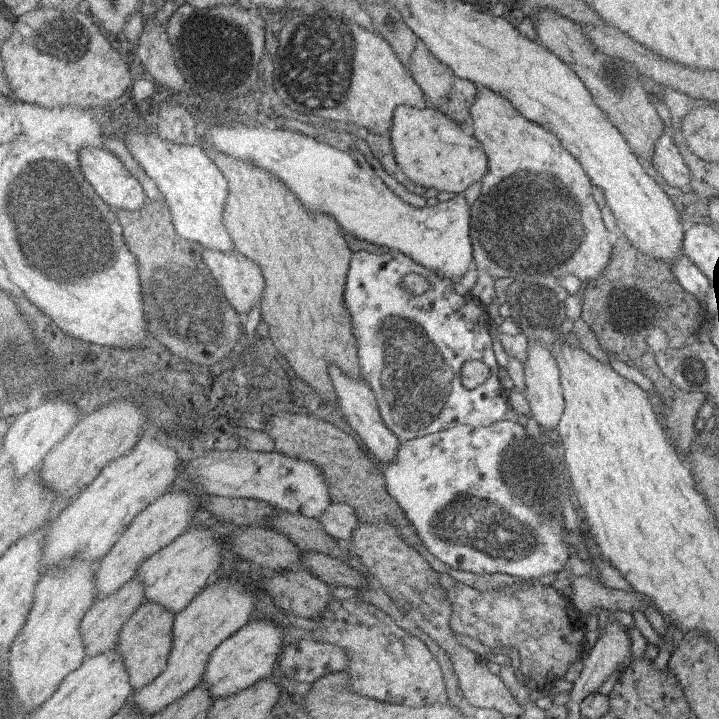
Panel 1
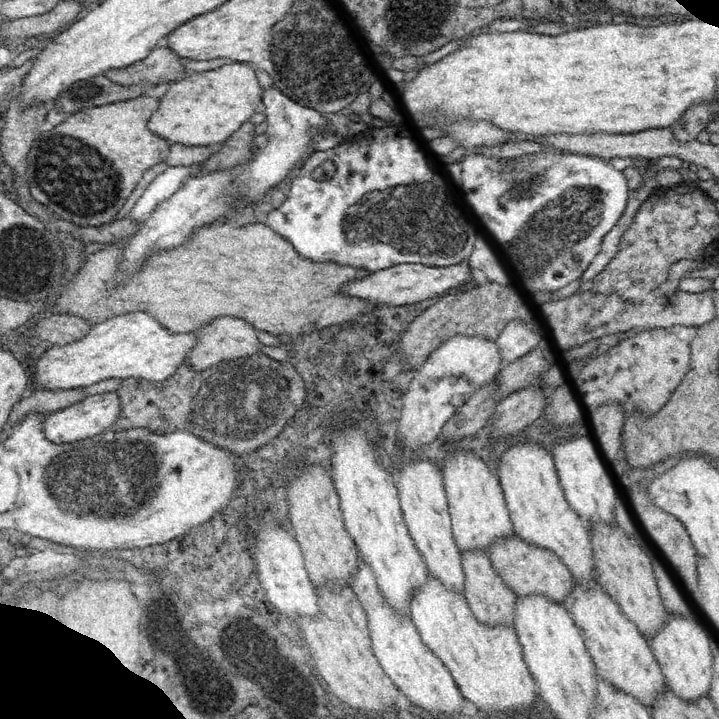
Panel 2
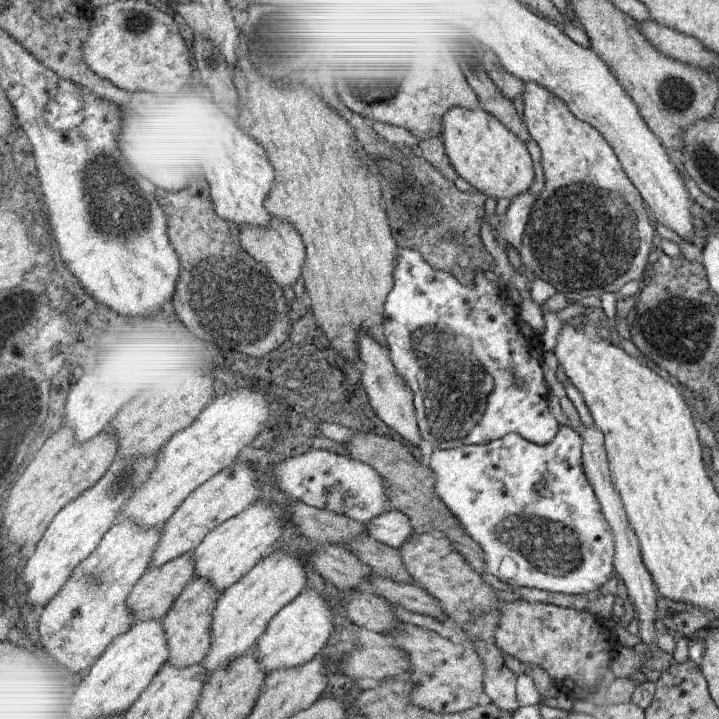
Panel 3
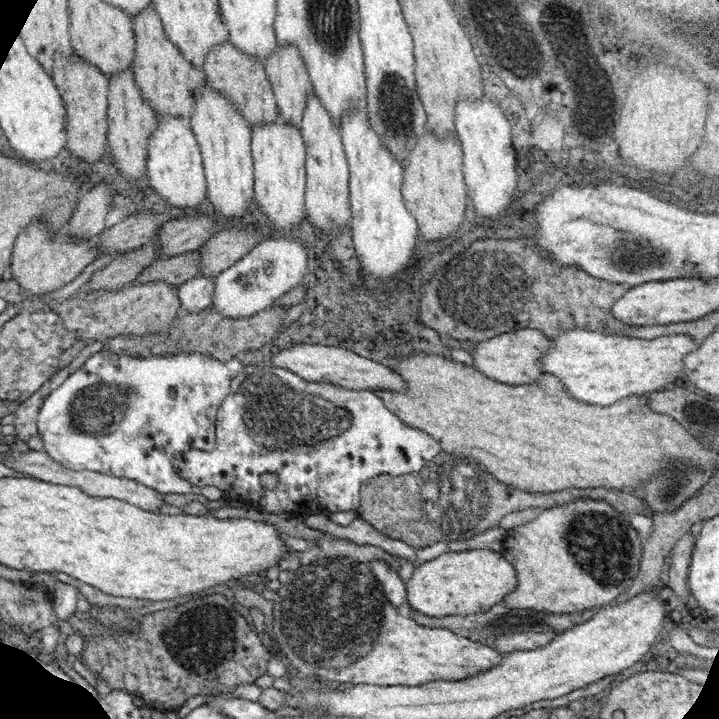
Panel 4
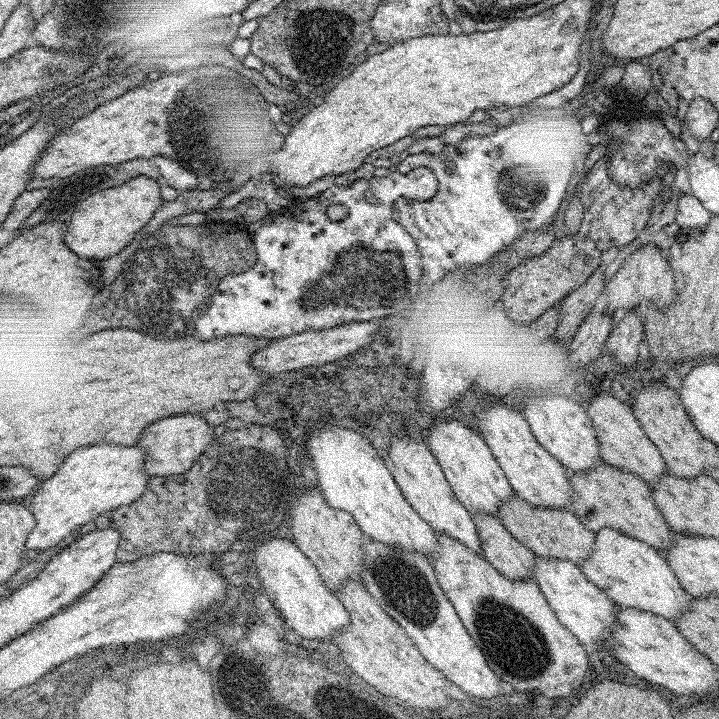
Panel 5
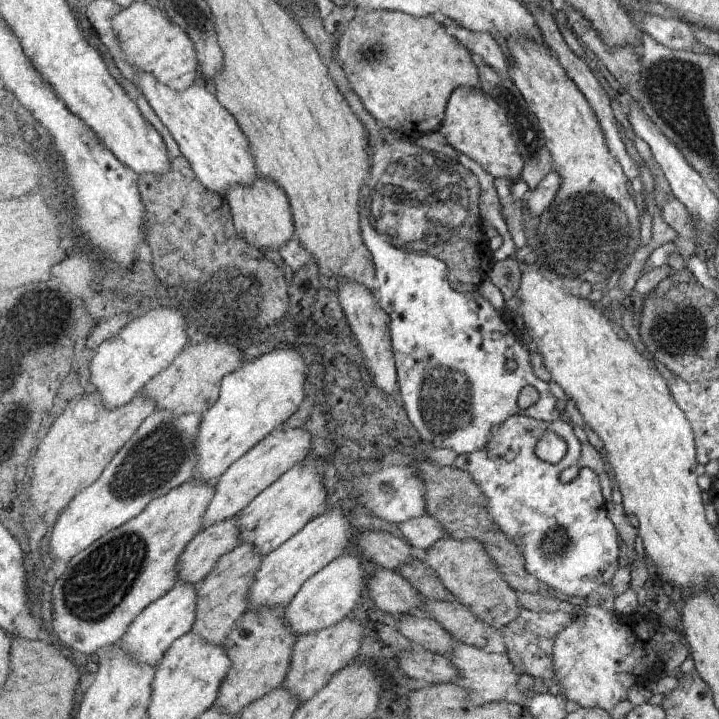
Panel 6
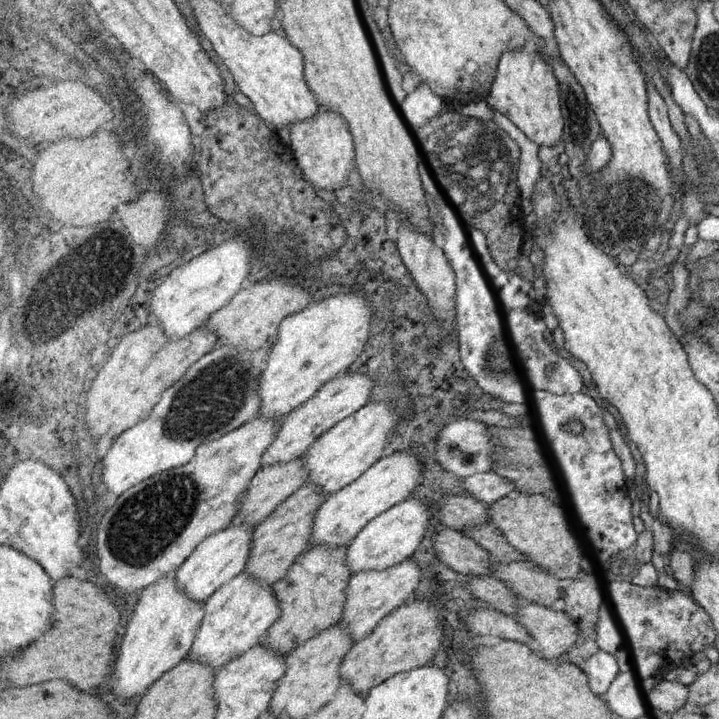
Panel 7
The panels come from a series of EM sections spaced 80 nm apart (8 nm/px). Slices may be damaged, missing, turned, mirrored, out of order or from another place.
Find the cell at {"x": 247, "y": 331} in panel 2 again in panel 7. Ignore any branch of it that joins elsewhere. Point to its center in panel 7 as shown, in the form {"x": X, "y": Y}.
{"x": 324, "y": 148}

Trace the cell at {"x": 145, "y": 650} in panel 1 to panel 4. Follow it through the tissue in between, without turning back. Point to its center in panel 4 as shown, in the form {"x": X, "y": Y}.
{"x": 228, "y": 73}

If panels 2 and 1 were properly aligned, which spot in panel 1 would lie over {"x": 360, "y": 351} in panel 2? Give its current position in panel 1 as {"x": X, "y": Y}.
{"x": 278, "y": 390}

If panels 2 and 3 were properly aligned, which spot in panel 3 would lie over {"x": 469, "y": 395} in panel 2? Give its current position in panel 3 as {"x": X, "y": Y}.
{"x": 320, "y": 506}

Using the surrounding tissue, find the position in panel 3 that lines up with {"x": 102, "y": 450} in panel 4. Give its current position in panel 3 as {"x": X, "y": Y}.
{"x": 581, "y": 519}

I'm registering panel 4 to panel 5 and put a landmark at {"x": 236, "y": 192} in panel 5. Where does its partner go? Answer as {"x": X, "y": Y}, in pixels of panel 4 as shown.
{"x": 347, "y": 548}

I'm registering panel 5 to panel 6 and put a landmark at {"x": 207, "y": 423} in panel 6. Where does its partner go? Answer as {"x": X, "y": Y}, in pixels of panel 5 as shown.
{"x": 367, "y": 519}

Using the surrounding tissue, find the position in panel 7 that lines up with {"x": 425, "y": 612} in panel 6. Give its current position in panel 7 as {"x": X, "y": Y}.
{"x": 476, "y": 567}

